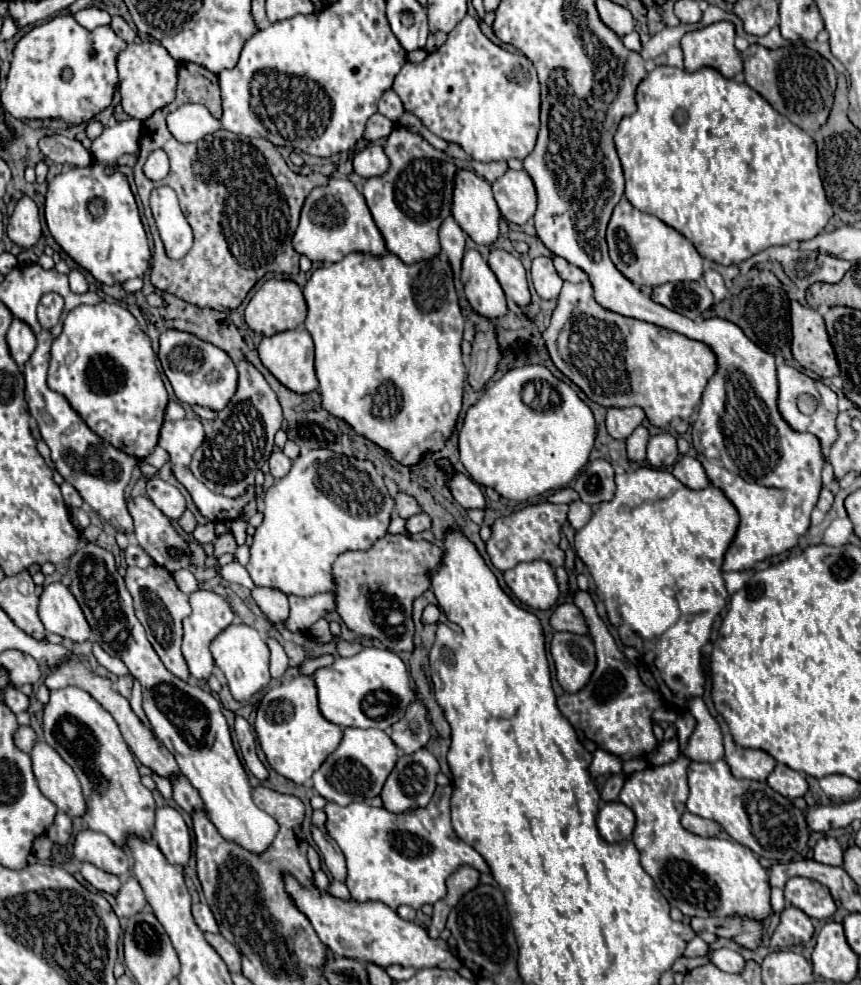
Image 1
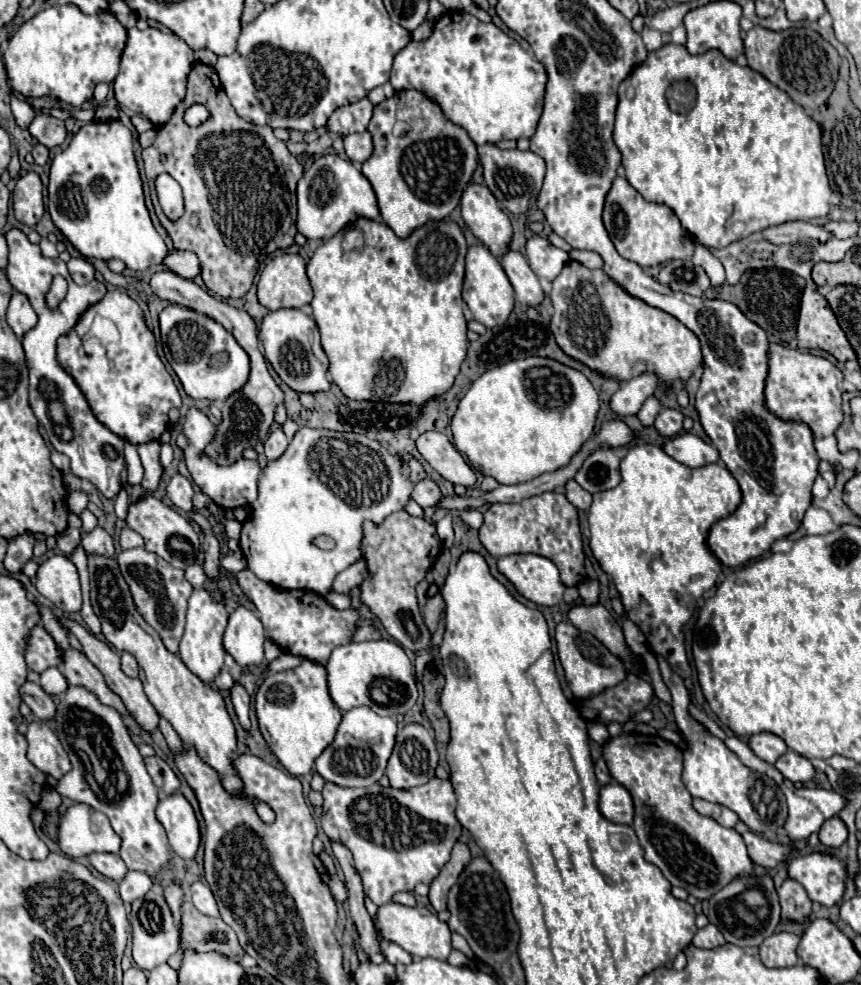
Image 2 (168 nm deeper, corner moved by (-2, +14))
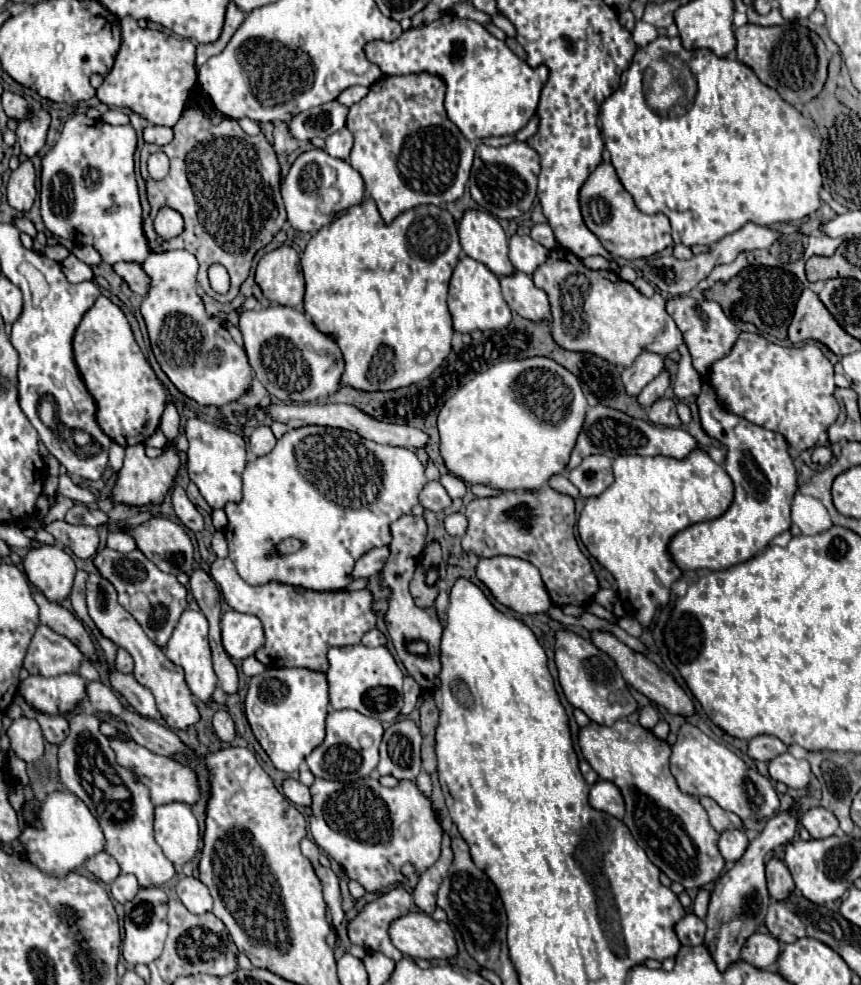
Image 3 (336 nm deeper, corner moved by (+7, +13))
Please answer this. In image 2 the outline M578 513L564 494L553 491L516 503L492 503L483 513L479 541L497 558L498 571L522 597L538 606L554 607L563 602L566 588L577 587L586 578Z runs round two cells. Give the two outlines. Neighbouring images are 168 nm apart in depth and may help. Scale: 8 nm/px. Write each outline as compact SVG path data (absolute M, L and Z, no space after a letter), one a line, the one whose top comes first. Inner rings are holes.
M547 491L516 503L492 503L483 513L478 535L489 555L499 558L513 554L540 555L556 564L566 588L577 587L585 581L585 555L580 533L579 510L564 494Z
M513 554L497 558L498 571L522 597L536 605L554 607L563 602L566 587L556 564L540 555Z

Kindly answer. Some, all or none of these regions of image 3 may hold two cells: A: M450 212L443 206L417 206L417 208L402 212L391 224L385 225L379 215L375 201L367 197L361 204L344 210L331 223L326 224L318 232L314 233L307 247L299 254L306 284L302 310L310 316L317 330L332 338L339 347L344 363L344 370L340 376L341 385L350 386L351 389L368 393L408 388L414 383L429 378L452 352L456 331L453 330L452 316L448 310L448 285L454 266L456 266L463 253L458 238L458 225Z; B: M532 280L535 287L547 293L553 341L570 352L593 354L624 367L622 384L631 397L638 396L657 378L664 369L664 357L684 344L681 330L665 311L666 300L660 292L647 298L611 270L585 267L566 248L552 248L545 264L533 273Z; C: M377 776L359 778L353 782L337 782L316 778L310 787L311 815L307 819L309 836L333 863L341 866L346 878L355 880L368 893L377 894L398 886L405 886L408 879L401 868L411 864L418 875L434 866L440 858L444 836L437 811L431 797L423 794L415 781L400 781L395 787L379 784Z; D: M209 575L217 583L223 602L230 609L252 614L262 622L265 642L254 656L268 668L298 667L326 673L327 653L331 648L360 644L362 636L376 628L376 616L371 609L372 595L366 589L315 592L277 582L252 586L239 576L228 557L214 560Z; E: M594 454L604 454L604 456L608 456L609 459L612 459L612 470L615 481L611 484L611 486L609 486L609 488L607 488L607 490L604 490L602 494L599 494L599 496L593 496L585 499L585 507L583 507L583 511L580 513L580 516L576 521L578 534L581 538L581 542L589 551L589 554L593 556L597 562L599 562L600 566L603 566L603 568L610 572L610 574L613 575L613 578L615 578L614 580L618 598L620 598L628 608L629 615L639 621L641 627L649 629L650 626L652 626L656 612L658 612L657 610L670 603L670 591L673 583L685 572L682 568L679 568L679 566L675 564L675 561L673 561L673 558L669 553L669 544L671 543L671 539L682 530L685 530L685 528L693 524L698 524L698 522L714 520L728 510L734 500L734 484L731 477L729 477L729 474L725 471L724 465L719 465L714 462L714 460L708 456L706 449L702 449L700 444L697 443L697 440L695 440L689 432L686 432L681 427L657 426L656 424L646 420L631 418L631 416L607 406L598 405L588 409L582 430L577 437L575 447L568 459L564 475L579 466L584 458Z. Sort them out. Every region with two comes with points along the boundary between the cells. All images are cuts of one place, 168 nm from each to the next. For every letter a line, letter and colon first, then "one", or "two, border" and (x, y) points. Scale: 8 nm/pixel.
A: one
B: two, border (663, 357), (658, 353), (643, 351), (624, 368)
C: one
D: one
E: two, border (700, 448), (694, 449), (682, 459), (660, 454), (619, 454), (612, 459)

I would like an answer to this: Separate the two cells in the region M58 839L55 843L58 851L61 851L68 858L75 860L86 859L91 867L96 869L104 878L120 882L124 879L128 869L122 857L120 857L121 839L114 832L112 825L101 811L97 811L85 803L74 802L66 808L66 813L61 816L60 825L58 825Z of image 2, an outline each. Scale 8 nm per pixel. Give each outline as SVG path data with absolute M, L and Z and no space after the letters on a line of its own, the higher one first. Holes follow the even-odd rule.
M74 802L66 808L66 813L61 816L58 825L58 839L55 843L58 851L61 851L68 858L82 860L92 853L115 853L119 854L121 847L120 836L114 832L112 825L101 811L97 811L85 803Z
M92 853L85 857L91 867L96 869L104 878L120 882L124 879L128 869L122 857L115 853Z

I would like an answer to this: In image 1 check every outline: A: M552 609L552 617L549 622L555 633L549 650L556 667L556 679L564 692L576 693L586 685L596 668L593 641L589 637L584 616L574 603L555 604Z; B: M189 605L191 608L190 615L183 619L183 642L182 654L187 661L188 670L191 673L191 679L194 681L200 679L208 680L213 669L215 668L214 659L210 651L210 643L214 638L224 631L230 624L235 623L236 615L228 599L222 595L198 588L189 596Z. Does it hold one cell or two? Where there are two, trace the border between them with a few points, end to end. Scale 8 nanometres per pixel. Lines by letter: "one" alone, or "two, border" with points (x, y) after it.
A: two, border (555, 632), (567, 630), (569, 632), (587, 634)
B: one

